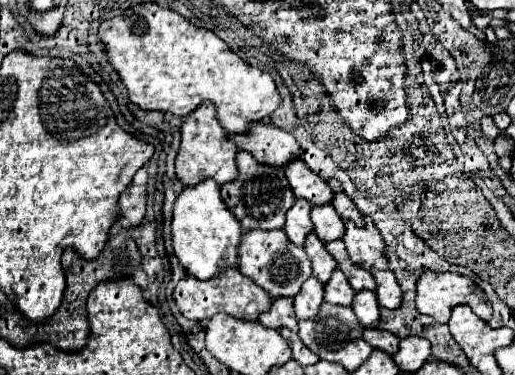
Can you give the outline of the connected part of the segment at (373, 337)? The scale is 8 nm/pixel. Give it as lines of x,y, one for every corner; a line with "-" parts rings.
365,329
363,331
363,339
373,345
375,349
381,349
389,355
395,355
397,349
399,349
399,339
389,333
389,331
381,331
381,329

